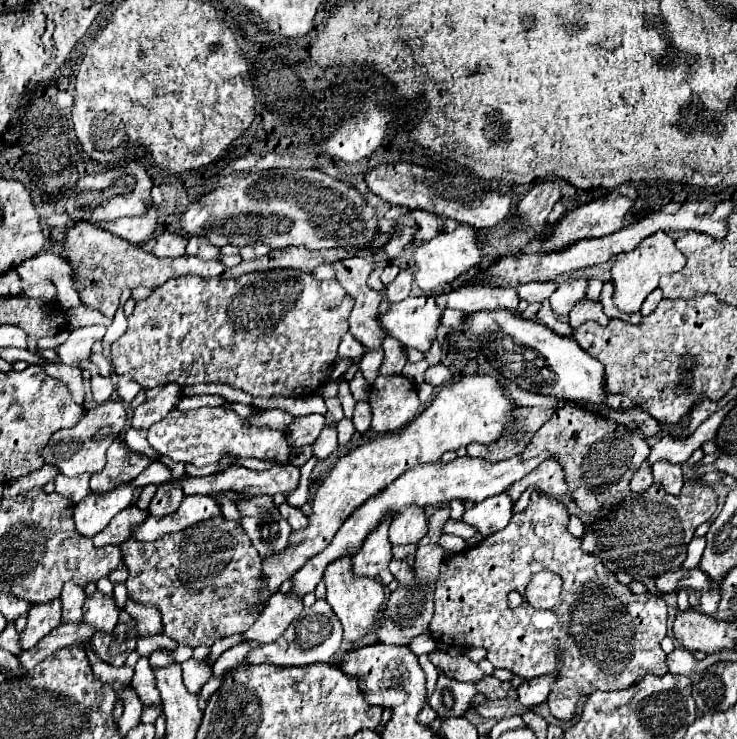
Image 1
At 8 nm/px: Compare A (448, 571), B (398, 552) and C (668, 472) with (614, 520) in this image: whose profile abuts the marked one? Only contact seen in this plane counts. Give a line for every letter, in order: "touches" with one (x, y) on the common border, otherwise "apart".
A: touches (590, 553)
B: apart
C: touches (669, 492)

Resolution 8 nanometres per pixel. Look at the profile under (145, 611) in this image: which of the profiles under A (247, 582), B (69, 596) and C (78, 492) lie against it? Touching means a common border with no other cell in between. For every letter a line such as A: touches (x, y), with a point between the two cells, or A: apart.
A: touches (150, 604)
B: apart
C: apart

